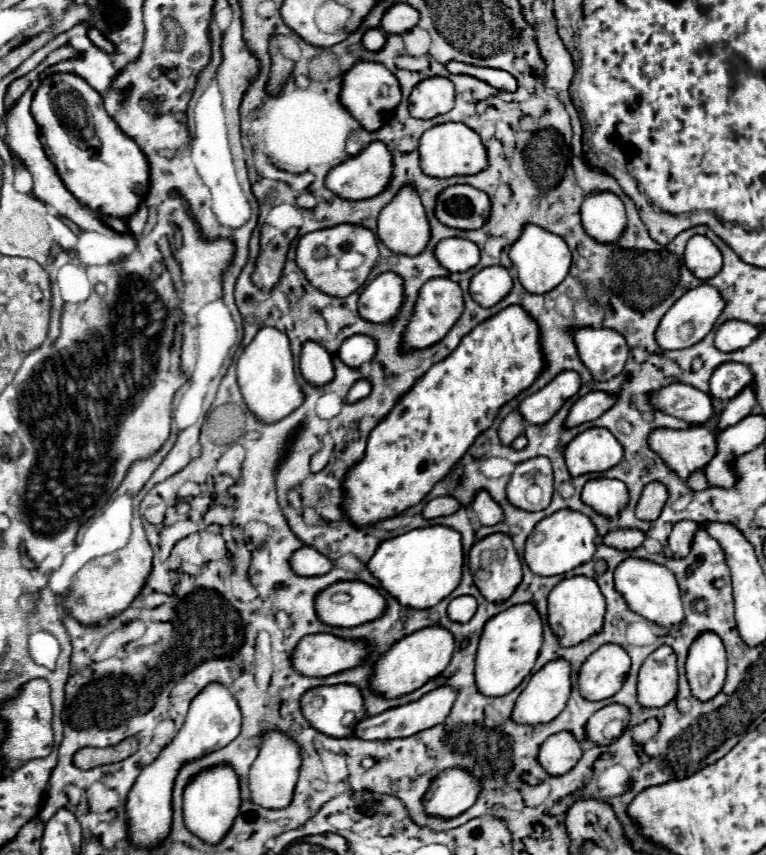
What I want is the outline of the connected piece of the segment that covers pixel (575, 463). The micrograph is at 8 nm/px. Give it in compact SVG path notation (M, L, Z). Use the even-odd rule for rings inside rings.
M588 428L566 446L564 460L572 478L600 474L622 460L622 446L606 428Z

